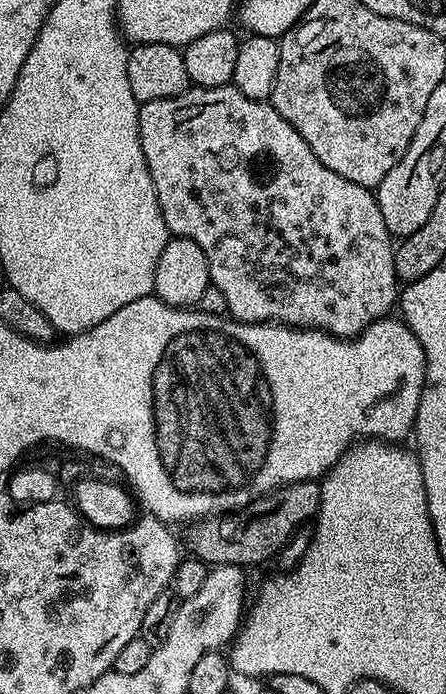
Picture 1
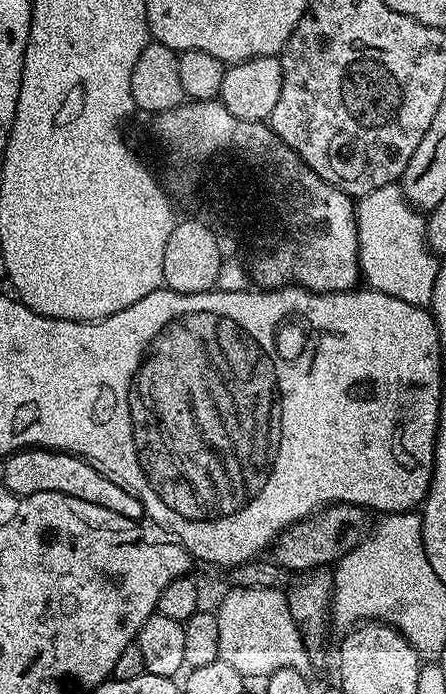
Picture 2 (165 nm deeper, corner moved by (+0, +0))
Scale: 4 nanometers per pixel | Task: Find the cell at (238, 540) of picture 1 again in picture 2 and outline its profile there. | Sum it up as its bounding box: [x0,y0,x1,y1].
[270,504,370,574]

